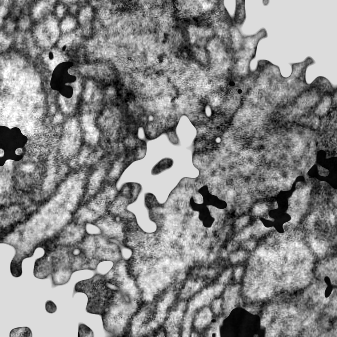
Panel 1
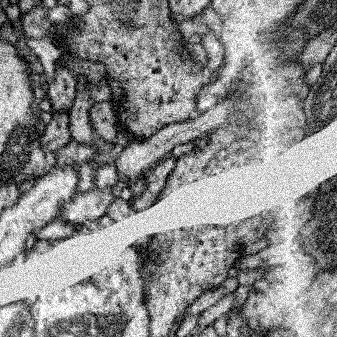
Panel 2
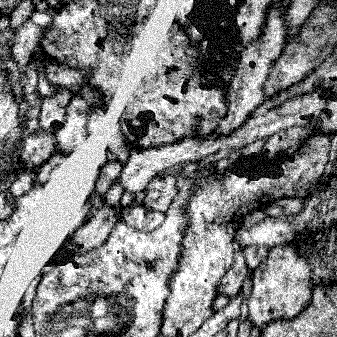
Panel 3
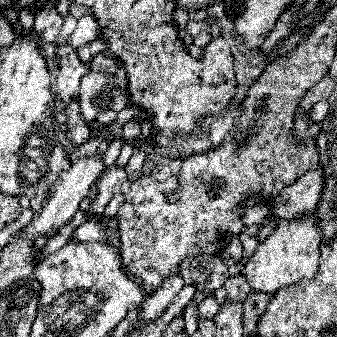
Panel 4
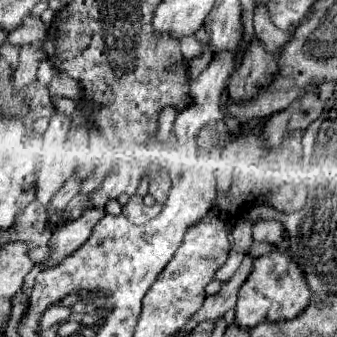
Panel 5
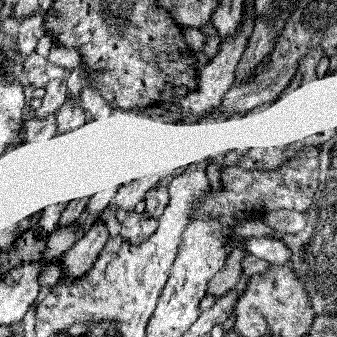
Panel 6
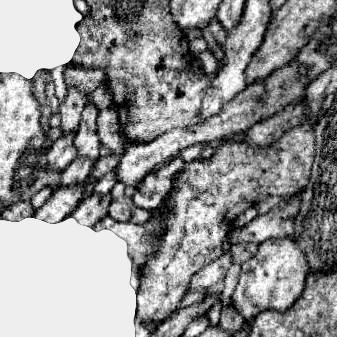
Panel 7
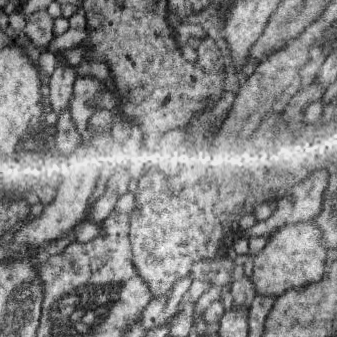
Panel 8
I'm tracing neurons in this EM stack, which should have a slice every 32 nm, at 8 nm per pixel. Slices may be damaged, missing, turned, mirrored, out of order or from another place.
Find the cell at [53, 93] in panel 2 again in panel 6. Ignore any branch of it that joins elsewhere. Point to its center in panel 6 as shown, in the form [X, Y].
[57, 88]

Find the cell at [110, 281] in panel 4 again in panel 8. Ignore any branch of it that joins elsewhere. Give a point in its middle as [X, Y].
[102, 271]

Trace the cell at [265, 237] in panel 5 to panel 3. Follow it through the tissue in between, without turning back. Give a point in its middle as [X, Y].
[273, 232]

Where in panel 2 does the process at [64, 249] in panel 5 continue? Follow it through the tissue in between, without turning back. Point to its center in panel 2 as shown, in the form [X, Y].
[86, 208]

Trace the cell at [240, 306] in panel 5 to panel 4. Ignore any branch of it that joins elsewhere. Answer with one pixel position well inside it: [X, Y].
[291, 254]

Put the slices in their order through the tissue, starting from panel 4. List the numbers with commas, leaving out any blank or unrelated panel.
4, 8, 1, 2, 7, 3, 6, 5

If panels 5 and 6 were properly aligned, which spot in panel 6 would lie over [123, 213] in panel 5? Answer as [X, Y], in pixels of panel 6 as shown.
[123, 232]

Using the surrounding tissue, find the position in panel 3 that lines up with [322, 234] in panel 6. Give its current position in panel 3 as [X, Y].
[320, 215]

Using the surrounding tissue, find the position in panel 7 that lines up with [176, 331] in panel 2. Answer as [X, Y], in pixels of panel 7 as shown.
[168, 307]

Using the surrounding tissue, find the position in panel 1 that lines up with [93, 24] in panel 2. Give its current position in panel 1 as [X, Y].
[97, 26]

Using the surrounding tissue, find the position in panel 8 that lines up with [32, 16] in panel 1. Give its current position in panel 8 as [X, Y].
[24, 17]

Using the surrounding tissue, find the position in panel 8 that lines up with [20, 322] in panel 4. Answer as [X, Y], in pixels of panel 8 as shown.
[28, 321]

